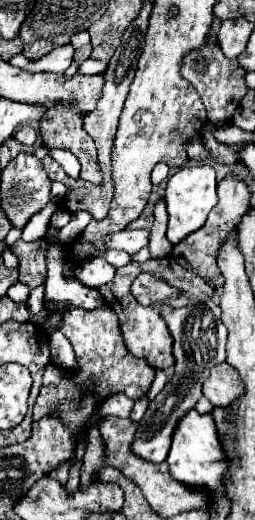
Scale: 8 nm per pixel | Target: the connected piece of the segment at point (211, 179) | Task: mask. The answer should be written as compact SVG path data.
M192 165L176 171L166 185L164 191L166 211L168 211L168 241L178 243L188 233L200 229L210 213L210 209L216 205L216 173L210 165Z

